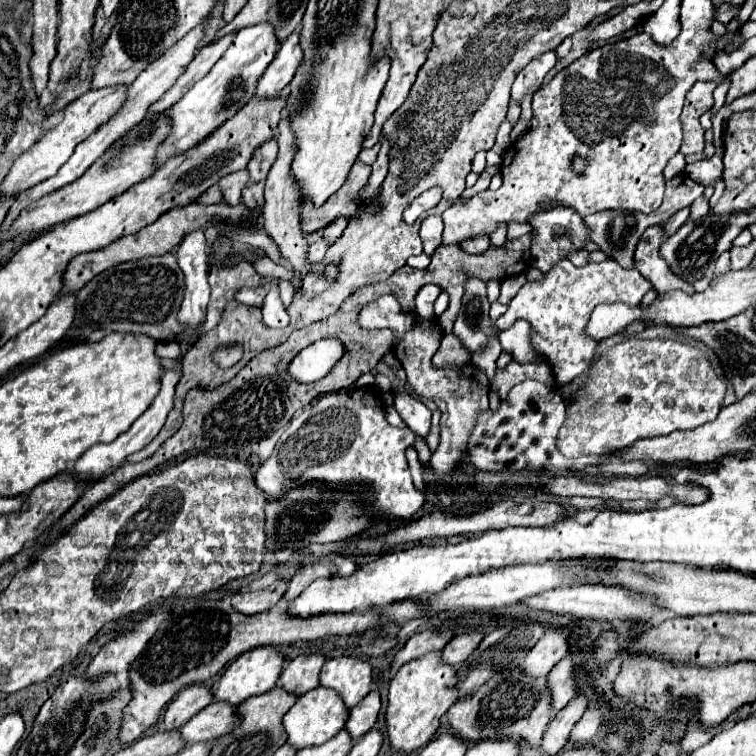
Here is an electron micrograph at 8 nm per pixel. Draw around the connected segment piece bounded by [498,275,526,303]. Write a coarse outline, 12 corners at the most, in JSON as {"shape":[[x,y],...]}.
{"shape":[[526,277],[504,279],[498,301],[510,303]]}

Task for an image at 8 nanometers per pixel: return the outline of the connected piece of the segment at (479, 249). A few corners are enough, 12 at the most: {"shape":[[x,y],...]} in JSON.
{"shape":[[470,239],[462,243],[462,251],[468,255],[480,255],[488,251],[490,239]]}

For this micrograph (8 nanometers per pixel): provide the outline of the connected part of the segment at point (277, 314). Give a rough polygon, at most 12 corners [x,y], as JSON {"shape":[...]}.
{"shape":[[272,283],[264,303],[262,319],[270,328],[289,325],[290,318],[276,297]]}

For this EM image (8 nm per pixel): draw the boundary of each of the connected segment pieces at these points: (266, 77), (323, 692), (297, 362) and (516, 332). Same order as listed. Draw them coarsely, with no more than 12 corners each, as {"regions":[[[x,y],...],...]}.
{"regions":[[[294,31],[260,77],[256,95],[274,97],[294,77],[304,53]],[[316,687],[284,715],[288,745],[322,745],[344,727],[340,695]],[[320,339],[288,365],[288,377],[312,383],[344,357],[338,339]],[[516,321],[498,335],[518,363],[548,363],[532,347],[532,325]]]}

